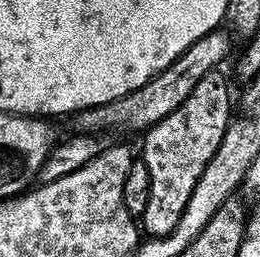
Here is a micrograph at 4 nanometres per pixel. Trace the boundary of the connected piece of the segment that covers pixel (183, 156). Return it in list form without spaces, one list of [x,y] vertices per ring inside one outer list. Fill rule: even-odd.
[[[215,72],[196,84],[196,92],[192,92],[192,96],[188,96],[185,104],[172,112],[168,120],[145,131],[146,143],[142,146],[142,154],[140,150],[140,158],[150,173],[150,199],[148,208],[140,216],[140,226],[145,233],[147,230],[150,238],[163,238],[173,232],[176,224],[180,224],[180,216],[184,216],[184,208],[188,208],[188,200],[192,200],[192,192],[196,192],[196,184],[200,184],[200,176],[204,176],[204,168],[208,168],[212,156],[216,156],[231,121],[230,86],[222,72]]]

